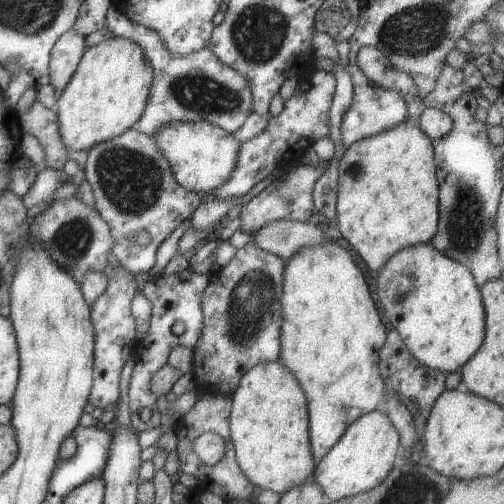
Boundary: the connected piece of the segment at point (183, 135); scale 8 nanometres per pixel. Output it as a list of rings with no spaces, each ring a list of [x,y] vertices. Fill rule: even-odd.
[[[208,121],[173,122],[154,134],[158,150],[166,158],[176,182],[188,192],[205,194],[225,183],[232,174],[241,142],[229,132]]]

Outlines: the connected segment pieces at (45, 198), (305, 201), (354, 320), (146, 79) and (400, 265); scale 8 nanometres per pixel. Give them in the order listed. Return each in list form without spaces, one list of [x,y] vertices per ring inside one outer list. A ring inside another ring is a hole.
[[[42,168],[32,188],[24,194],[22,203],[27,209],[54,201],[80,197],[77,184],[63,170]]]
[[[307,163],[299,164],[286,176],[274,180],[264,190],[258,192],[248,203],[242,204],[240,230],[252,234],[255,230],[262,228],[265,224],[274,221],[300,221],[308,219],[315,209],[312,201],[312,190],[316,180],[323,175],[328,168],[326,165],[310,166]]]
[[[334,241],[308,245],[285,263],[280,361],[294,373],[304,389],[309,410],[309,439],[318,464],[344,431],[363,414],[380,408],[388,390],[379,369],[380,349],[386,342],[384,322],[372,301],[370,288],[350,250]]]
[[[114,35],[88,47],[70,82],[57,98],[59,133],[64,146],[87,151],[100,141],[126,132],[142,116],[153,78],[153,68],[144,50],[128,37]]]
[[[431,243],[417,244],[403,248],[390,257],[378,270],[376,282],[386,318],[423,365],[448,374],[460,370],[476,354],[485,337],[486,313],[481,291],[469,267],[450,259]]]

